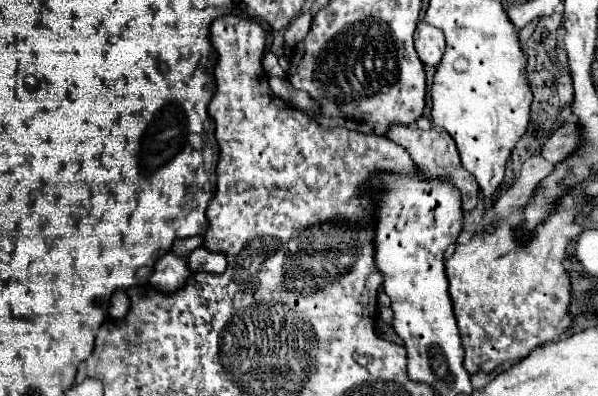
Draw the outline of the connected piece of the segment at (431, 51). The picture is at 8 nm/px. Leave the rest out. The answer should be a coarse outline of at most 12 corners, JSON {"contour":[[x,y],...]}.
{"contour":[[427,22],[415,30],[423,64],[437,66],[445,52],[443,32]]}

